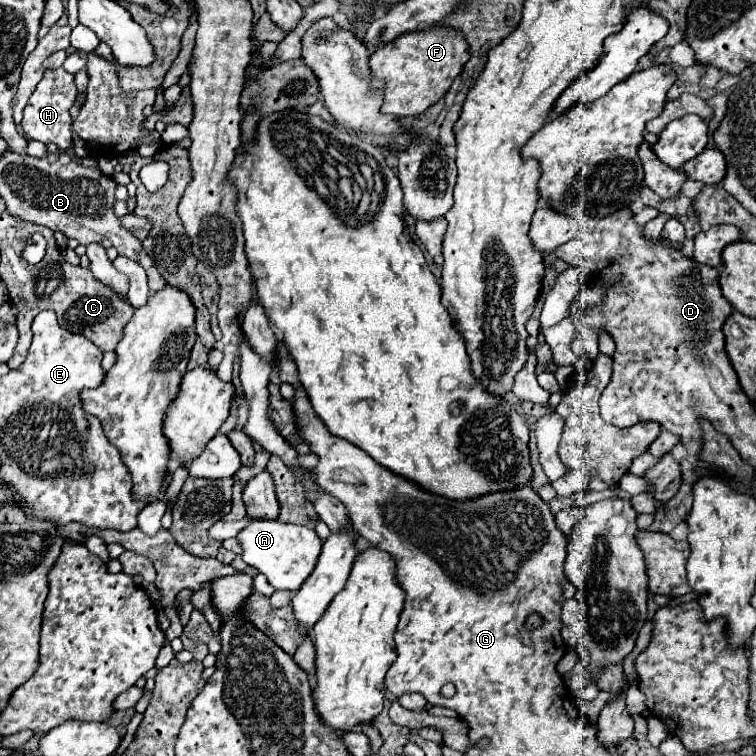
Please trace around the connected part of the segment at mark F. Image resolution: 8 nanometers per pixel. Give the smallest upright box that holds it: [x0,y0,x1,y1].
[369,26,469,116]

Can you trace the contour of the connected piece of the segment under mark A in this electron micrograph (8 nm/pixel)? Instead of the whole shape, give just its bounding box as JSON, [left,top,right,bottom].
[237,520,323,592]

